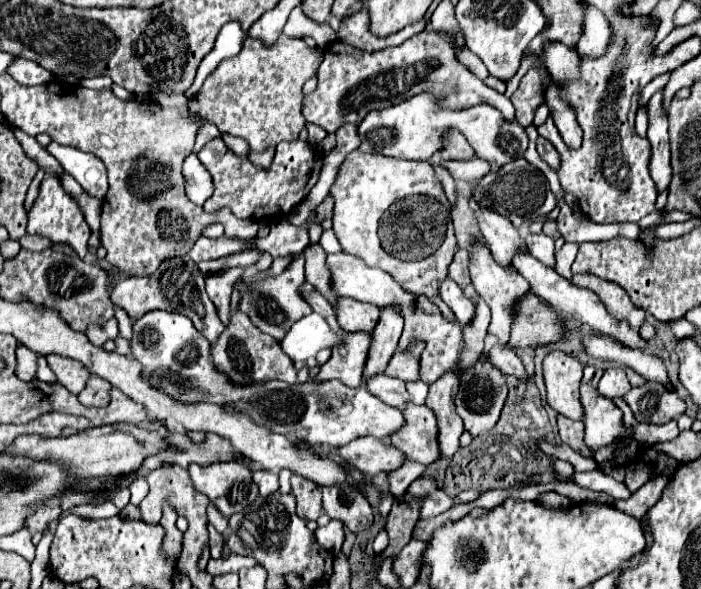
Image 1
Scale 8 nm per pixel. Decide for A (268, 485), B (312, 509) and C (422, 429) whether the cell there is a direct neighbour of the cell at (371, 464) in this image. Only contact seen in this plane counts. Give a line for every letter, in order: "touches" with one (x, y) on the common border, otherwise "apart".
A: apart
B: apart
C: touches (398, 449)

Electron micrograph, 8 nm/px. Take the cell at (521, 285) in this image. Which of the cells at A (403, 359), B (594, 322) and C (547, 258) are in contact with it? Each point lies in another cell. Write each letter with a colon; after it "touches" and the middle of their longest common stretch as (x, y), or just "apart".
A: apart
B: touches (524, 278)
C: apart

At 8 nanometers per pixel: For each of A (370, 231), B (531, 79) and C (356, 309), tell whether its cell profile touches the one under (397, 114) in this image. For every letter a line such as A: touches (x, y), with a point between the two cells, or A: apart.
A: touches (392, 156)
B: touches (520, 123)
C: apart

